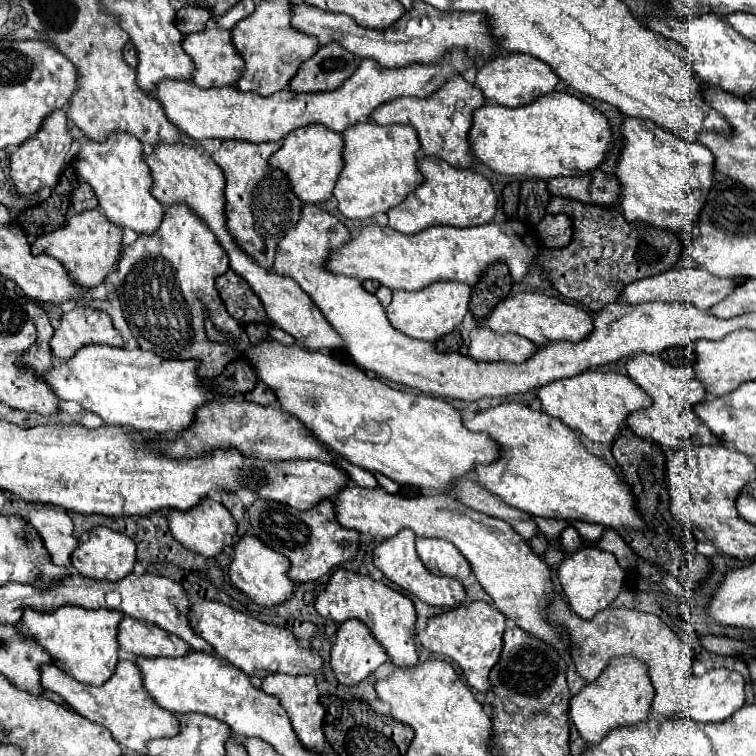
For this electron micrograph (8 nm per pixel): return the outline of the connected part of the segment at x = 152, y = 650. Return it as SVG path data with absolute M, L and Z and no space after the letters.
M124 618L118 630L120 650L132 656L160 658L160 656L186 656L192 648L178 636L158 630L158 626L146 626L146 622L134 622Z

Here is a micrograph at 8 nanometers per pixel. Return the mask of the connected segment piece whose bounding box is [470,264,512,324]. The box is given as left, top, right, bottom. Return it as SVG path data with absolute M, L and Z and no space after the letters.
M504 264L490 266L472 292L470 314L474 316L474 320L482 324L482 320L486 320L486 316L496 308L496 304L508 296L510 288L512 280L508 268Z

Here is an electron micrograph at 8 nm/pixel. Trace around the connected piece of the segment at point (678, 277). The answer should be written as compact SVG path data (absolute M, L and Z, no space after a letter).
M672 268L664 274L656 274L644 280L636 280L632 284L628 284L618 302L624 304L644 304L644 302L682 302L688 306L694 306L698 310L708 310L710 306L718 304L722 298L726 298L732 290L736 288L736 280L728 280L728 278L718 278L702 268Z

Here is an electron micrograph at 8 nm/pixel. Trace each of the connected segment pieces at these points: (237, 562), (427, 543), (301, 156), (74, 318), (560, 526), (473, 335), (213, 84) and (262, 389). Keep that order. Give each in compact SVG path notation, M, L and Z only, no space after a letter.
M246 534L234 546L234 556L230 562L230 580L234 582L236 588L240 588L248 598L252 598L260 606L278 606L290 600L290 596L296 590L296 582L290 580L288 570L290 562L254 536Z
M418 538L416 550L424 566L436 576L450 576L450 578L466 578L470 576L470 564L460 554L460 550L450 544L448 540L440 538Z
M310 124L298 130L292 130L284 142L282 148L272 156L272 166L284 170L290 176L290 182L294 186L294 192L302 202L320 204L332 196L332 188L344 168L342 162L342 134L326 130L322 124Z
M76 308L66 312L60 320L60 328L54 332L50 342L52 352L58 360L70 360L82 346L108 344L124 346L120 332L114 328L110 316L96 308Z
M536 518L538 526L542 526L544 534L560 534L568 524L562 520L544 520L544 518Z
M476 326L470 332L470 348L468 348L468 356L476 362L512 362L512 364L520 364L526 362L528 358L532 358L530 354L534 354L538 348L516 334L494 334L490 328L486 326Z
M210 24L206 30L198 34L184 36L184 50L192 56L196 70L192 76L192 82L200 88L220 88L220 86L236 86L242 70L244 70L244 60L238 54L238 50L232 44L232 34L228 30L216 28L216 24Z
M258 382L254 386L254 390L250 390L244 398L248 402L256 402L256 404L262 404L262 406L270 406L270 404L276 402L276 394L272 392L270 386L264 386L264 382Z

